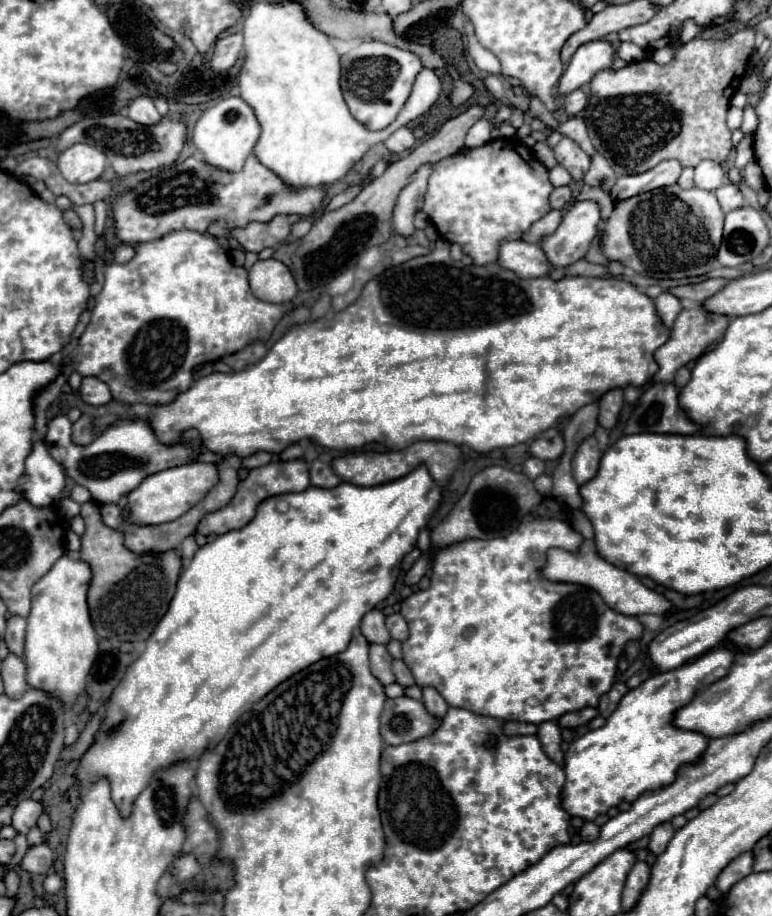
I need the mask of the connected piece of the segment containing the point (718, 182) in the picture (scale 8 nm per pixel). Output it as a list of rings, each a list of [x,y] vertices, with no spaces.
[[[701,161],[695,167],[695,185],[701,189],[709,189],[715,191],[717,187],[721,187],[727,181],[727,173],[725,169],[717,163],[717,161]]]

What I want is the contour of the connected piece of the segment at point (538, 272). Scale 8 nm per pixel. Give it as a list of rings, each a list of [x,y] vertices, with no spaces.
[[[501,241],[495,263],[501,269],[513,271],[517,277],[541,277],[549,271],[543,253],[525,241]]]

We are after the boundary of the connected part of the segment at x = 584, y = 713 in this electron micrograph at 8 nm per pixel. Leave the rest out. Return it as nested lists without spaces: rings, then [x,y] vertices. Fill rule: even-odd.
[[[585,707],[585,709],[579,709],[579,711],[571,711],[571,713],[561,715],[557,719],[557,725],[559,727],[581,727],[581,725],[587,725],[595,715],[597,715],[597,709]]]

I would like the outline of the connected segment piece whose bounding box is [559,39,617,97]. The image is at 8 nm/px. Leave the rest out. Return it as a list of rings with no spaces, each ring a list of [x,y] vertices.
[[[599,39],[599,41],[581,45],[573,53],[567,69],[563,71],[563,75],[559,79],[559,95],[563,97],[563,95],[583,87],[585,83],[589,83],[595,77],[595,73],[609,69],[615,57],[617,57],[615,47],[609,41]]]

